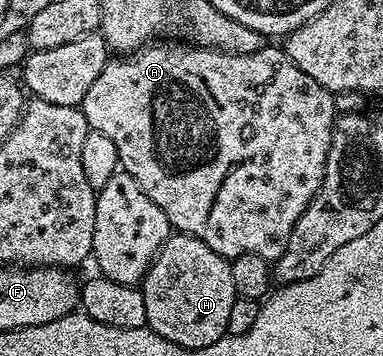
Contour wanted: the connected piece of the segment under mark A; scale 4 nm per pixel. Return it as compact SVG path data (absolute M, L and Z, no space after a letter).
M154 41L144 47L139 48L132 53L122 54L120 57L110 58L105 64L103 73L99 73L99 77L95 77L91 89L87 89L87 97L83 97L80 109L87 117L90 131L98 131L99 133L107 133L107 137L115 145L115 149L119 152L119 161L121 162L120 170L126 171L131 177L135 177L135 181L139 181L139 189L143 189L143 193L147 193L147 197L151 197L151 201L155 201L155 205L159 205L159 209L163 209L163 213L167 213L167 221L170 228L174 232L190 235L199 241L203 241L203 245L211 245L211 249L215 249L215 253L219 253L225 259L232 261L235 257L243 257L243 253L255 253L255 257L263 257L270 261L276 261L283 253L283 249L287 249L287 237L291 237L291 229L295 229L295 221L299 221L299 217L303 217L303 209L307 209L307 205L315 197L315 193L321 188L321 182L325 176L325 166L327 165L327 153L331 149L331 133L333 132L333 122L336 121L339 114L339 108L333 104L335 99L334 92L323 89L323 85L319 85L319 81L311 81L311 77L307 77L307 73L303 73L303 69L299 69L299 65L295 65L287 56L280 46L272 47L266 45L260 47L258 51L253 53L243 53L242 55L232 55L226 51L218 51L211 47L199 47L196 45L186 45L181 41L173 41L177 43L161 43L165 41Z

